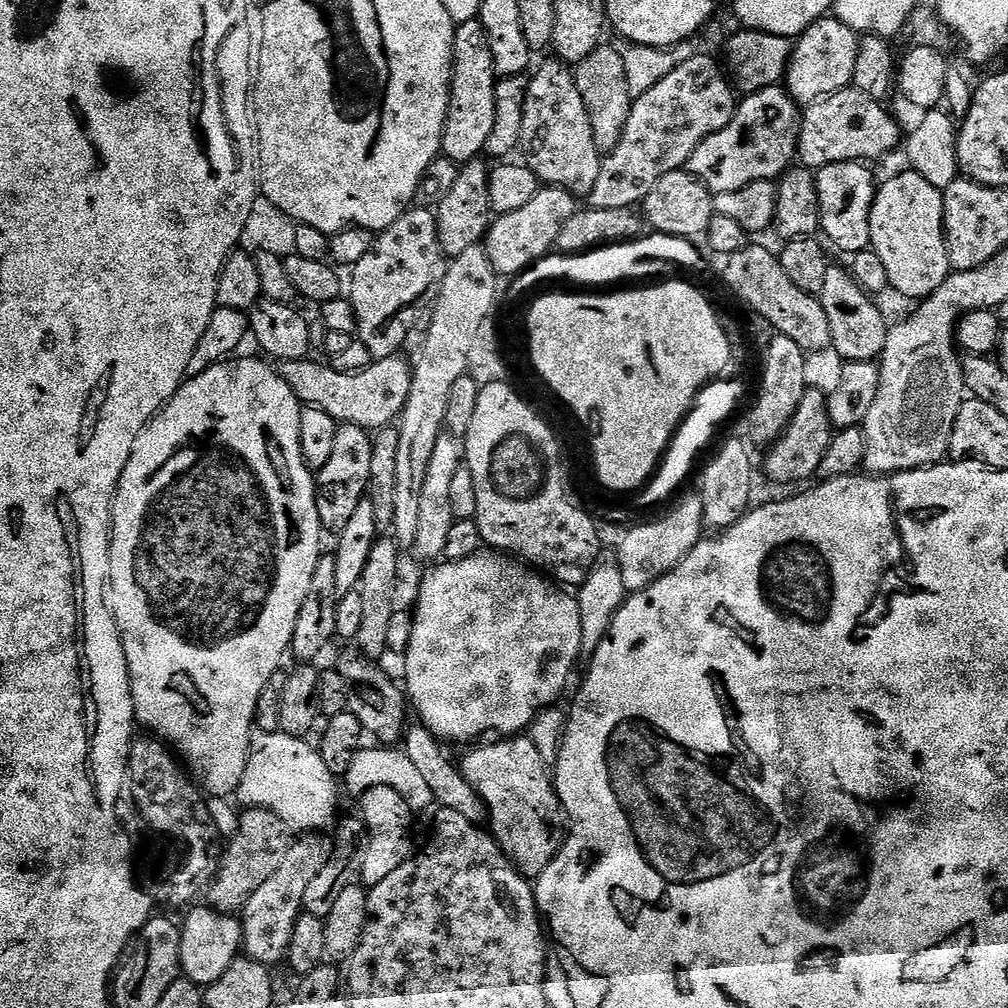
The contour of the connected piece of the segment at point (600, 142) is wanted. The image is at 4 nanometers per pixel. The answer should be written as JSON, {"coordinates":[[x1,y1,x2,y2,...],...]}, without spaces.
{"coordinates":[[601,46,594,50,594,54,587,56,575,65,574,75,576,85,586,102,586,108,592,118,595,130,596,145,601,153,613,152,624,136,624,129,628,126,628,119,632,114,634,93,628,85,626,76,626,62,622,62,619,47]]}

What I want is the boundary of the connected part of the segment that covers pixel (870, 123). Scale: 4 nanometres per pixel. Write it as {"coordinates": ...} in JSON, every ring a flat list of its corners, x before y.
{"coordinates":[[854,86,807,105,800,122,799,163,815,170,834,162,873,162,890,155,899,144,901,147,902,132,900,136,899,122,888,116,884,107,881,101,870,98,870,94,862,94,862,90]]}

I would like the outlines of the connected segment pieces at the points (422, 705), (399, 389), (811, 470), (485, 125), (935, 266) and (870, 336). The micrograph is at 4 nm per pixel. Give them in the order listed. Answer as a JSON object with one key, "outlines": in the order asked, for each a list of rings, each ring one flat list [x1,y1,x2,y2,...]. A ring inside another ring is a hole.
{"outlines":[[[481,550,465,560,440,562,433,568,436,569,433,572,429,571,421,582,420,596,414,607,413,634,407,655,402,660,406,696,415,715,416,712,420,715,419,723,431,730,437,740,441,742,453,740,456,744,464,744,467,740,477,739,476,741,479,741,484,738,479,738,479,736,484,736,487,732,496,732,492,734,499,734,504,738,523,733,541,711,557,703,556,699,563,694,564,687,567,686,568,679,571,678,572,671,576,668,576,659,581,659,582,618,579,617,577,597,571,591,557,586,551,579,545,578,539,571,525,566,519,559,495,550]],[[398,354,388,359,373,361,366,370,356,373,334,371,331,365,320,364,312,360,313,358,285,360,279,363,277,372,294,390,295,396,303,405,318,407,326,411,336,419,337,423,354,424,362,426,369,432,377,432,382,428,389,427,404,411,404,406,408,401,412,386,412,366,409,361,407,363,402,357,403,355]],[[814,388,805,389,802,402,792,416,787,430,767,451,769,454,764,470,769,479,790,486,792,482,802,482,809,477,815,477,818,465,822,462,826,450,829,449,833,435,827,395]],[[479,19,468,20,456,29,456,59,452,69,452,100,448,103,448,120,444,124,443,155,457,162,477,159,480,151,489,147,492,133,496,130,496,86,498,77,490,50,488,35]],[[903,171,877,187,876,201,872,204,870,214,870,248,886,265,889,289,908,300,919,302,925,296,934,294,934,290,938,290,938,286,946,282,950,271,948,247,944,241,944,193,941,189,930,186,930,182,926,182,926,178,922,178,917,172]],[[829,267,826,283,818,297,822,310,826,310,826,319,830,321,831,350,837,352,845,362,879,361,886,346,886,334,890,327,884,321,884,312,875,304,873,297,852,277,847,267]]]}

